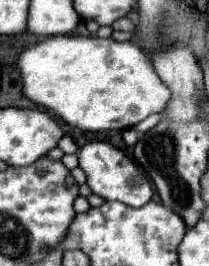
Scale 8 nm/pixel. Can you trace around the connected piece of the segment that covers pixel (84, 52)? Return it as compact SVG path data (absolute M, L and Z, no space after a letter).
M94 35L48 37L20 53L18 71L26 99L82 131L128 129L168 103L168 87L160 83L150 57L132 41L118 43Z

